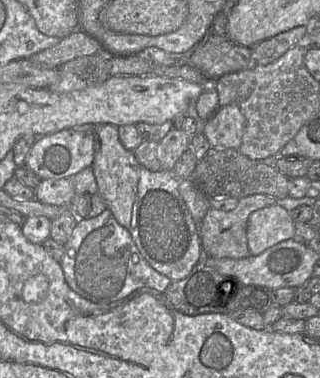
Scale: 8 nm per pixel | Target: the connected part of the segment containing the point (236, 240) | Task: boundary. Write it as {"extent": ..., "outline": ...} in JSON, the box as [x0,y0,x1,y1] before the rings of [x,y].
{"extent":[198,194,276,259],"outline":[[[254,194],[239,199],[231,211],[210,208],[198,224],[198,235],[203,248],[203,257],[241,259],[250,255],[247,241],[249,216],[256,210],[276,204],[274,197],[266,194]]]}

